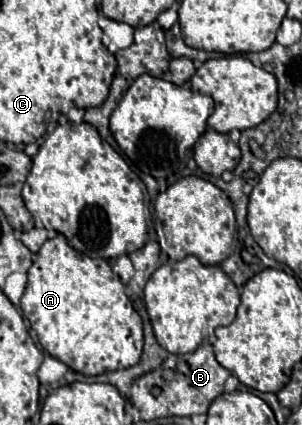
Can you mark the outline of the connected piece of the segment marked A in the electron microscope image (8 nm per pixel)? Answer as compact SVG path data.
M64 235L48 239L36 255L36 261L28 269L28 285L20 301L20 309L30 321L38 335L40 345L56 359L66 363L72 371L84 375L100 375L104 371L126 369L140 361L144 347L144 335L140 325L140 315L134 311L130 299L126 297L126 287L120 277L112 271L106 259L88 257L72 249Z

